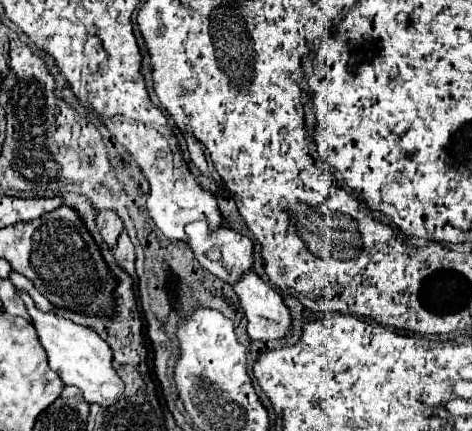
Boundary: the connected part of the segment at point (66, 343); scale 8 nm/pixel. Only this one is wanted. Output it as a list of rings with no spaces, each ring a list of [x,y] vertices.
[[[19,292],[19,294],[25,300],[27,310],[29,310],[31,318],[35,322],[37,336],[39,336],[43,348],[49,354],[51,370],[55,370],[65,384],[79,388],[83,398],[89,404],[99,404],[103,408],[109,408],[109,406],[117,404],[125,386],[123,386],[123,380],[119,378],[119,374],[115,372],[115,368],[111,366],[111,362],[113,362],[111,348],[97,336],[97,332],[91,330],[91,328],[79,326],[79,324],[73,324],[67,318],[59,318],[53,312],[43,314],[35,308],[33,300],[27,294],[23,294],[23,292]]]

